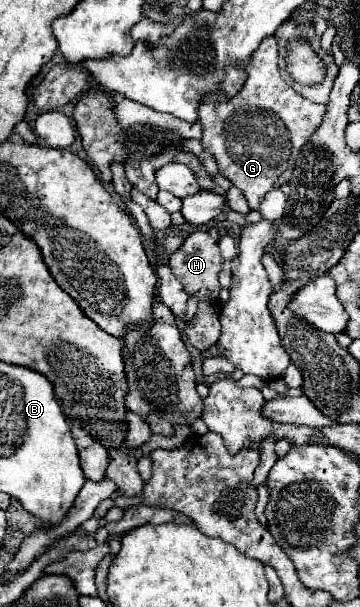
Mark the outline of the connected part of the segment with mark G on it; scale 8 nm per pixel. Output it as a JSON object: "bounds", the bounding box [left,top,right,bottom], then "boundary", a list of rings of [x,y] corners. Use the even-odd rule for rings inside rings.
{"bounds":[199,36,327,208],"boundary":[[[267,36],[247,64],[247,82],[235,98],[205,98],[199,106],[199,122],[203,126],[201,146],[217,160],[219,174],[241,188],[249,206],[259,208],[261,198],[275,186],[277,178],[295,164],[301,148],[319,128],[327,106],[311,102],[287,86],[279,72],[279,54],[275,36]]]}

